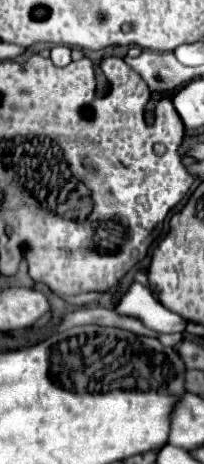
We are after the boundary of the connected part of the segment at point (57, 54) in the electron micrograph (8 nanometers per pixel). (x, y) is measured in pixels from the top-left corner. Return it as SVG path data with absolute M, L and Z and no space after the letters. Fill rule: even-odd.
M53 46L51 48L51 60L55 66L67 66L71 62L71 48L69 46Z

